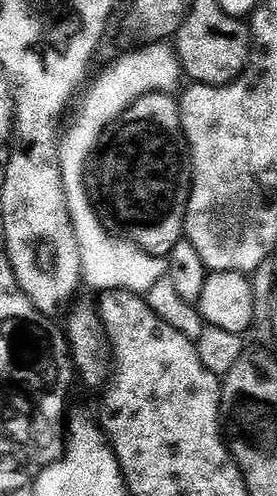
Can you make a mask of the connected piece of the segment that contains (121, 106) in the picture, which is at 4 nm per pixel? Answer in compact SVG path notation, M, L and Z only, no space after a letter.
M166 42L146 45L149 46L121 56L94 81L66 141L64 138L58 146L64 198L67 199L72 230L80 247L82 278L87 287L89 285L96 291L121 289L145 295L167 271L166 264L143 251L142 246L120 236L117 238L107 231L90 201L92 198L87 184L89 162L106 127L143 95L174 92L173 89L182 78L180 58L171 45Z

